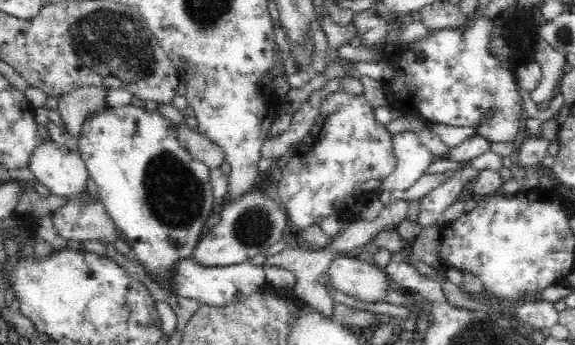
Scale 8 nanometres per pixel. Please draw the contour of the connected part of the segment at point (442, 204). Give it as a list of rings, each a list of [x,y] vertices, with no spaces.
[[[463,167],[447,178],[445,183],[435,187],[419,199],[421,207],[417,223],[421,229],[429,229],[435,225],[442,225],[447,208],[459,201],[465,185],[479,175],[474,168]]]

